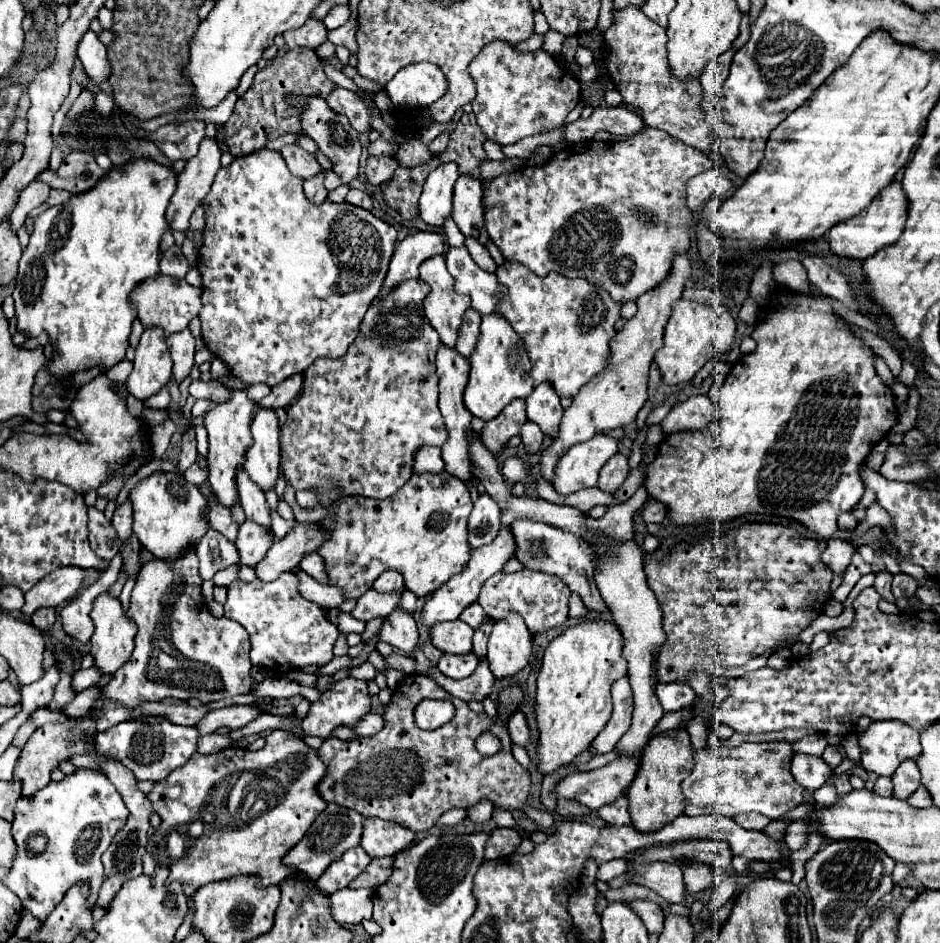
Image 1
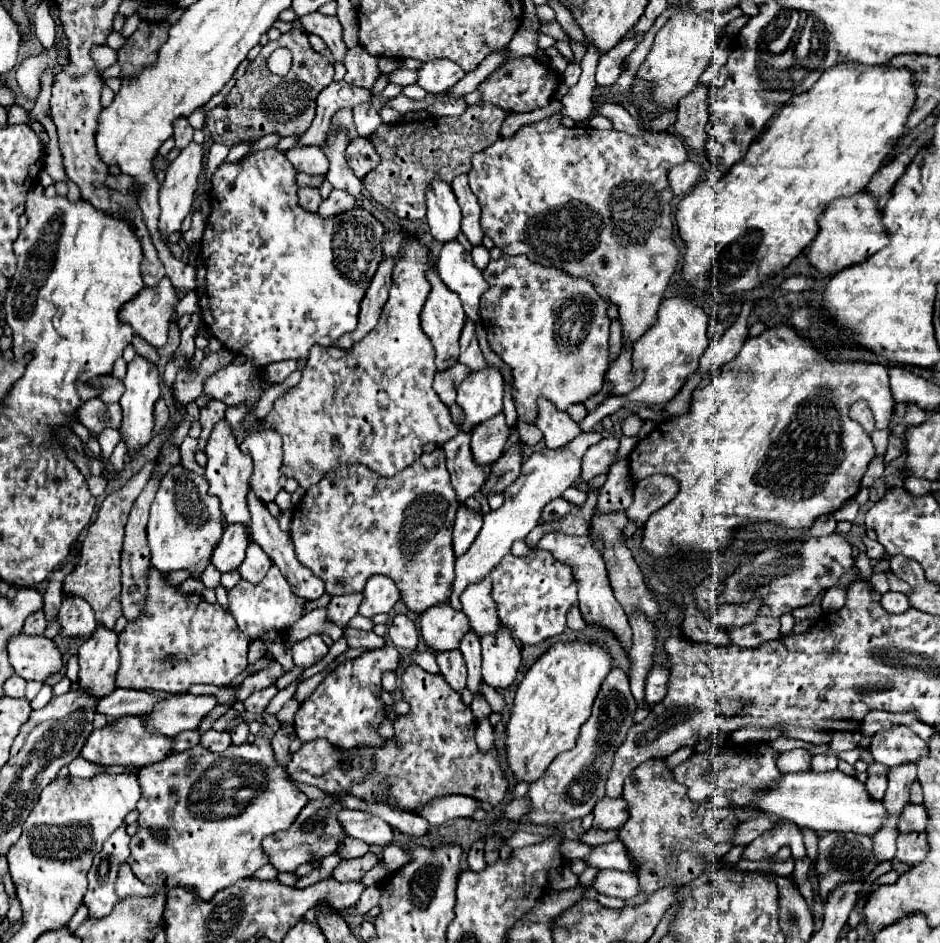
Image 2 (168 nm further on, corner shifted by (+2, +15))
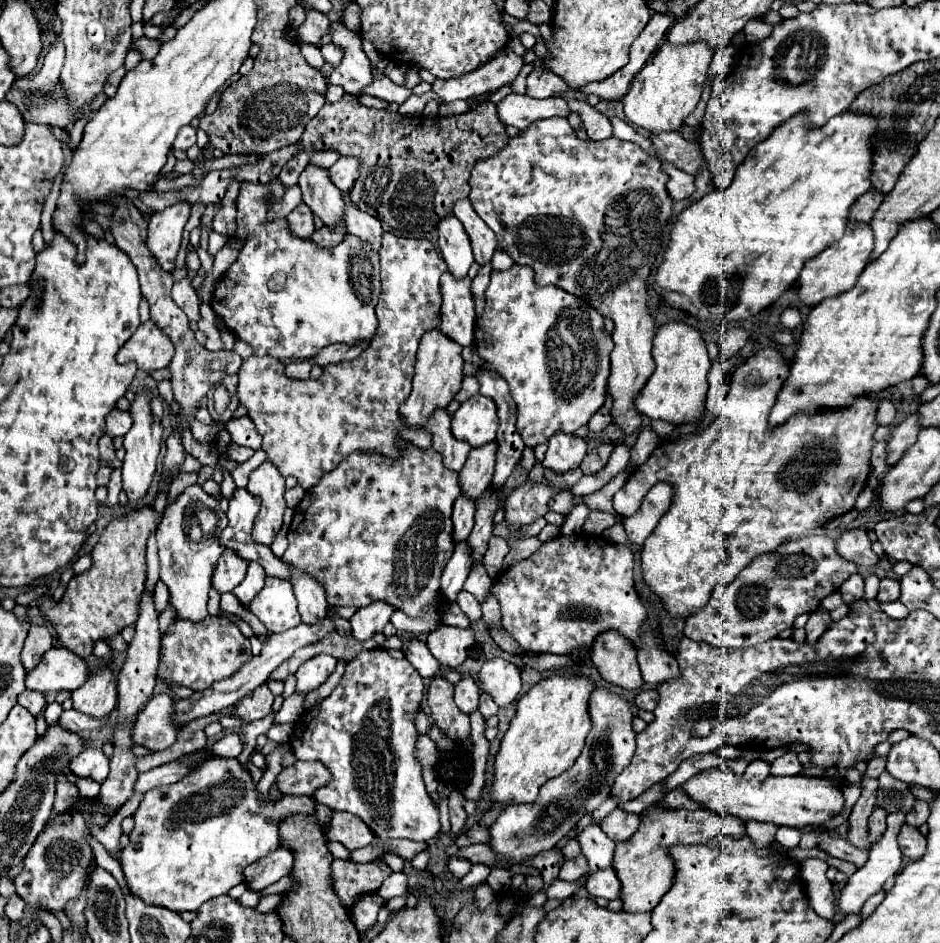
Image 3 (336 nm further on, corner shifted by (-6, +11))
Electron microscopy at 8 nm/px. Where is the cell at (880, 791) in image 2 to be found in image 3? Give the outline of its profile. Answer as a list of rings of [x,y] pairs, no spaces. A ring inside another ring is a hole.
[[[875,806],[873,814],[869,816],[869,824],[867,824],[867,826],[869,826],[869,842],[871,842],[871,844],[875,844],[875,842],[883,836],[883,832],[887,830],[885,818],[887,818],[887,812],[885,812],[883,808]]]

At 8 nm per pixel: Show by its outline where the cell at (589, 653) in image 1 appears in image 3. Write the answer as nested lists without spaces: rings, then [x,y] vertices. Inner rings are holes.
[[[553,674],[553,676],[545,678],[545,680],[541,680],[539,684],[535,684],[535,686],[533,686],[533,688],[531,688],[531,690],[519,700],[519,704],[517,704],[517,714],[515,714],[515,718],[511,720],[509,730],[503,734],[503,738],[501,738],[501,746],[499,746],[499,752],[497,752],[497,756],[495,756],[495,772],[493,772],[493,784],[491,784],[491,806],[489,806],[487,810],[495,808],[495,806],[529,804],[529,802],[533,802],[533,800],[537,798],[537,794],[539,794],[539,788],[541,788],[547,780],[551,780],[551,778],[563,774],[565,770],[569,770],[569,768],[573,766],[573,762],[577,760],[577,756],[579,756],[581,750],[583,750],[583,744],[585,744],[587,732],[591,730],[591,720],[589,720],[589,716],[587,716],[587,698],[591,696],[591,692],[593,692],[593,684],[591,684],[587,678],[573,678],[573,676],[567,676],[567,678],[565,678],[565,676]]]

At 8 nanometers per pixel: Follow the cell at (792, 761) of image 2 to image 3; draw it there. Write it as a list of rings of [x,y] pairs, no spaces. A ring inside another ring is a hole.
[[[787,752],[771,762],[773,776],[795,776],[799,772],[801,772],[801,764],[797,760],[797,754],[793,754],[793,752]]]

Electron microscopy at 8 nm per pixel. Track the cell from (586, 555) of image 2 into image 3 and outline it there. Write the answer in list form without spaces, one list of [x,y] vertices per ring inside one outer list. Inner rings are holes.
[[[617,632],[597,636],[591,648],[591,660],[605,682],[627,690],[641,688],[645,684],[639,672],[637,652],[633,650],[633,644]]]

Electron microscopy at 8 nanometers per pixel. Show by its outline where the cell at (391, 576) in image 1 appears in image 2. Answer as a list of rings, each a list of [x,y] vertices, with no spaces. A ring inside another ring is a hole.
[[[375,574],[367,580],[367,584],[363,588],[363,596],[365,596],[365,600],[361,602],[359,614],[367,616],[367,618],[371,618],[379,612],[389,612],[401,598],[395,582],[381,574]]]

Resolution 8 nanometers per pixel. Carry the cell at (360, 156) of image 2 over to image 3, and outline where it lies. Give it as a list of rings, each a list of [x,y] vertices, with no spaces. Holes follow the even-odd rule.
[[[341,156],[327,172],[329,172],[331,182],[341,192],[347,192],[351,188],[351,184],[355,182],[355,176],[359,174],[359,162],[351,160],[351,156]]]

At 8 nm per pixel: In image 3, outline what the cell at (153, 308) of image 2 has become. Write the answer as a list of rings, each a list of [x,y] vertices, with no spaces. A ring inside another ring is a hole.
[[[151,322],[141,324],[135,330],[135,334],[131,336],[131,340],[127,340],[121,346],[121,350],[117,352],[117,362],[119,364],[135,362],[137,368],[145,374],[149,374],[153,370],[167,368],[171,358],[173,358],[171,342]]]

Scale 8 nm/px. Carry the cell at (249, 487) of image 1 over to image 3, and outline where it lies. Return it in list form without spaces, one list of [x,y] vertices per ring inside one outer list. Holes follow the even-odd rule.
[[[291,568],[295,572],[295,576],[291,578],[297,602],[299,602],[299,614],[303,624],[319,624],[323,622],[325,614],[327,614],[327,600],[325,600],[325,592],[323,588],[319,588],[319,584],[315,584],[315,580],[311,580],[311,576],[305,576],[303,572]]]

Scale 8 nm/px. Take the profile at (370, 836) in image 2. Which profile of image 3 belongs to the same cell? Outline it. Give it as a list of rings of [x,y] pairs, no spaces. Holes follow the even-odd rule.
[[[333,812],[325,830],[325,838],[327,842],[339,842],[349,852],[353,852],[367,846],[375,836],[371,836],[367,824],[363,824],[363,820],[357,816],[347,812]]]

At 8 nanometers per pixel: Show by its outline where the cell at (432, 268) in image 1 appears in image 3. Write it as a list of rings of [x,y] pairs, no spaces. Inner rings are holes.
[[[439,328],[427,332],[421,340],[421,346],[417,350],[417,364],[415,364],[415,378],[413,378],[413,388],[409,398],[399,406],[399,416],[409,428],[421,428],[427,424],[427,420],[433,416],[435,410],[447,408],[453,396],[461,388],[461,368],[463,368],[463,358],[461,358],[459,344],[453,344],[453,340],[447,340],[439,332]]]

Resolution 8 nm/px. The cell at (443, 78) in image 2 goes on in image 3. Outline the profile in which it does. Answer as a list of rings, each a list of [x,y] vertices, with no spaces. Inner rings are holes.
[[[505,48],[491,62],[483,64],[475,72],[463,74],[455,80],[435,80],[433,92],[439,94],[445,102],[491,94],[501,86],[513,84],[521,66],[523,66],[523,58]]]

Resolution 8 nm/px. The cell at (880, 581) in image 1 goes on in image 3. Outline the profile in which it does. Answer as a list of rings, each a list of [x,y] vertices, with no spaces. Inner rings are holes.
[[[881,578],[881,584],[879,584],[879,596],[877,600],[879,602],[895,602],[899,600],[899,582],[893,580],[893,578]]]

